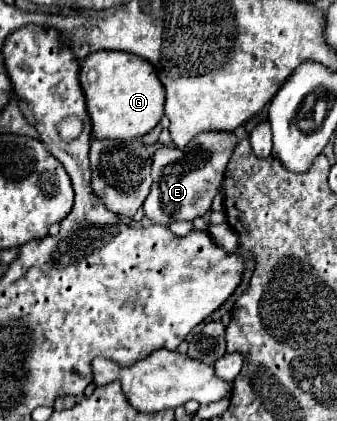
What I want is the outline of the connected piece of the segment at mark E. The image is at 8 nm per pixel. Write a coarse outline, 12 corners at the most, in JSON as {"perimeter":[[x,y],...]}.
{"perimeter":[[202,132],[152,162],[144,214],[194,220],[212,198],[238,140]]}

